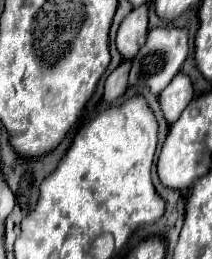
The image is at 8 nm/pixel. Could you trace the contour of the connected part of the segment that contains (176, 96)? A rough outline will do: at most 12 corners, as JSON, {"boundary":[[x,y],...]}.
{"boundary":[[177,73],[159,95],[167,123],[175,123],[193,97],[191,79]]}

